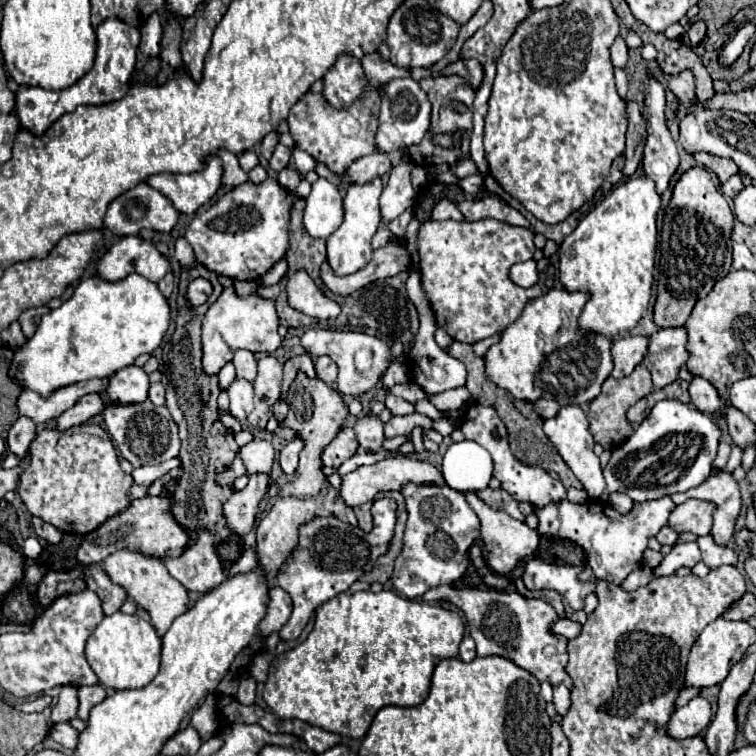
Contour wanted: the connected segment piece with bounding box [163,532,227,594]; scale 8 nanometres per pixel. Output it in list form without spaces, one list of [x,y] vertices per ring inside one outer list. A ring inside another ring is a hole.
[[[201,532],[197,542],[179,558],[163,560],[169,574],[189,592],[205,594],[225,582],[221,560],[213,546],[213,534]]]

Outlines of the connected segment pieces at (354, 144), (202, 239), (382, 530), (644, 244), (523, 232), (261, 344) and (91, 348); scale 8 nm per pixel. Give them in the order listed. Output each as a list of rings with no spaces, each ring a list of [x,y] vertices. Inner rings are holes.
[[[365,86],[365,92],[347,108],[347,110],[333,110],[329,104],[325,104],[325,98],[319,94],[307,92],[291,110],[287,116],[289,132],[295,140],[295,148],[309,152],[317,162],[327,164],[331,172],[345,172],[347,166],[367,154],[375,152],[375,140],[373,140],[373,128],[377,126],[377,114],[379,114],[379,102],[381,96],[377,90]]]
[[[267,178],[261,184],[245,182],[197,214],[185,238],[193,246],[197,262],[207,270],[233,280],[257,280],[287,252],[291,206],[293,194],[275,178]]]
[[[381,498],[373,502],[373,530],[363,532],[359,526],[349,526],[335,516],[317,516],[299,528],[299,542],[291,556],[283,562],[277,574],[277,584],[291,596],[293,614],[281,628],[281,640],[299,638],[301,630],[309,622],[315,608],[345,592],[361,574],[371,570],[373,562],[387,552],[395,528],[395,502],[391,498]]]
[[[631,178],[625,184],[613,188],[591,210],[579,226],[565,236],[559,246],[559,280],[567,292],[587,292],[589,300],[579,316],[579,326],[585,332],[593,332],[605,338],[613,338],[625,330],[631,330],[647,312],[653,286],[653,264],[657,250],[657,226],[655,218],[661,208],[661,198],[655,192],[655,184],[649,178]]]
[[[495,218],[475,222],[427,220],[419,226],[419,272],[425,296],[435,312],[437,326],[453,340],[475,344],[503,332],[519,318],[523,306],[543,292],[539,286],[521,288],[509,278],[509,268],[533,258],[535,244],[529,228],[511,226]]]
[[[225,288],[223,294],[209,306],[209,310],[203,316],[201,322],[201,348],[203,348],[203,372],[213,376],[219,374],[219,370],[231,362],[235,350],[251,350],[257,352],[275,352],[281,346],[281,336],[277,334],[277,314],[271,300],[261,300],[257,294],[249,298],[239,298],[231,288]]]
[[[129,274],[119,282],[105,282],[97,276],[91,276],[77,286],[75,294],[67,302],[41,318],[35,334],[15,350],[9,366],[9,376],[39,396],[49,396],[55,390],[81,380],[113,376],[117,370],[131,366],[137,356],[151,354],[161,344],[163,334],[169,328],[169,320],[169,304],[165,296],[161,296],[155,282],[145,280],[139,274]]]

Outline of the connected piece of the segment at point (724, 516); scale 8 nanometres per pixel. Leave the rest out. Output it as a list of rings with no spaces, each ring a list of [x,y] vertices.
[[[717,470],[701,486],[691,488],[689,492],[683,492],[683,494],[679,494],[679,492],[671,494],[671,500],[675,504],[681,504],[689,498],[709,500],[709,502],[717,504],[717,512],[713,514],[711,536],[713,536],[715,544],[727,546],[731,542],[735,522],[737,522],[737,516],[739,516],[739,510],[741,510],[739,486],[737,486],[735,478],[731,476],[731,472]]]

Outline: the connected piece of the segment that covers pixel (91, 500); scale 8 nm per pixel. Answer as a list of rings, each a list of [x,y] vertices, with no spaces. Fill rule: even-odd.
[[[81,424],[75,428],[63,430],[63,432],[45,428],[41,434],[35,436],[35,440],[29,448],[29,454],[31,454],[31,464],[21,474],[17,492],[33,516],[39,516],[41,520],[53,524],[61,532],[89,534],[89,532],[93,532],[93,528],[101,526],[109,516],[129,508],[127,490],[131,488],[133,480],[129,474],[125,474],[119,468],[119,460],[117,460],[117,452],[113,448],[113,442],[109,440],[107,432],[101,430],[99,426]]]

